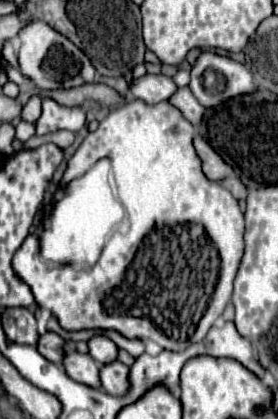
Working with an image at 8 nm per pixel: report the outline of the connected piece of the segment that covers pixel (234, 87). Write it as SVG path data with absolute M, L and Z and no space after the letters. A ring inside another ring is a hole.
M202 52L190 72L190 90L202 106L216 106L232 96L254 90L244 64L214 52Z

